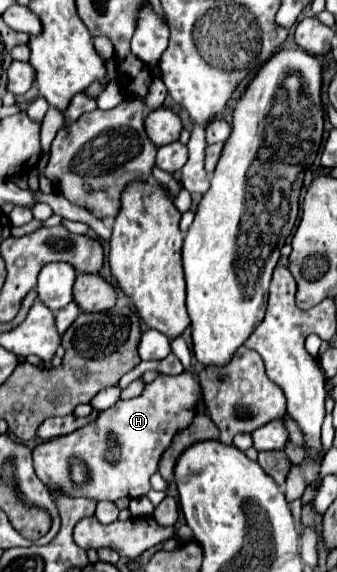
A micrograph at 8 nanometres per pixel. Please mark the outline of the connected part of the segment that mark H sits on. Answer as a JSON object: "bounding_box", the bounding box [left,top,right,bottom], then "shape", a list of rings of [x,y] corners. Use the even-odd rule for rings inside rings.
{"bounding_box":[33,371,201,501],"shape":[[[183,371],[181,375],[157,375],[155,381],[147,383],[143,393],[139,397],[133,397],[129,401],[117,401],[113,407],[101,411],[97,415],[95,421],[91,421],[89,425],[69,433],[69,435],[61,435],[49,441],[39,443],[33,449],[33,465],[35,465],[35,473],[37,477],[45,483],[45,485],[61,485],[65,489],[65,493],[73,495],[73,497],[89,497],[89,499],[97,499],[97,501],[117,501],[121,497],[143,497],[149,493],[151,489],[151,475],[157,471],[159,459],[161,455],[171,447],[171,441],[175,437],[175,433],[181,429],[187,429],[193,423],[195,417],[195,405],[201,399],[201,385],[197,381],[197,377],[189,371]],[[71,459],[79,459],[83,465],[89,467],[91,479],[83,485],[75,485],[71,481]]]}

